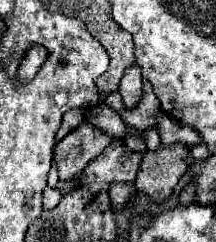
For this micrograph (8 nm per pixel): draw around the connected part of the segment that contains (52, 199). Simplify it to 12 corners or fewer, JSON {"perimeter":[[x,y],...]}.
{"perimeter":[[58,187],[44,189],[44,209],[52,209],[62,199]]}

